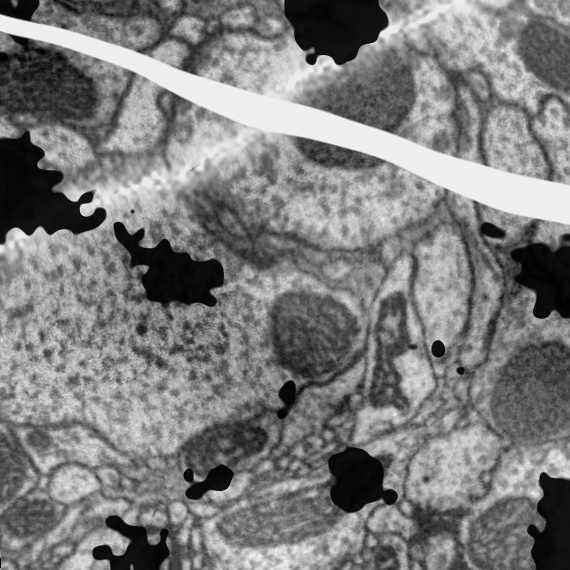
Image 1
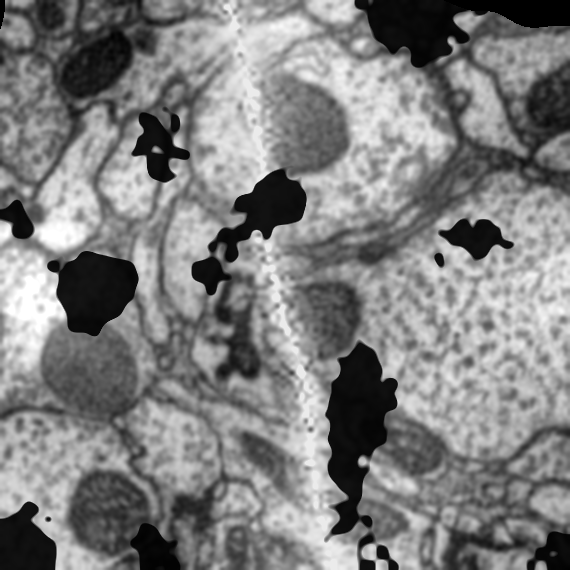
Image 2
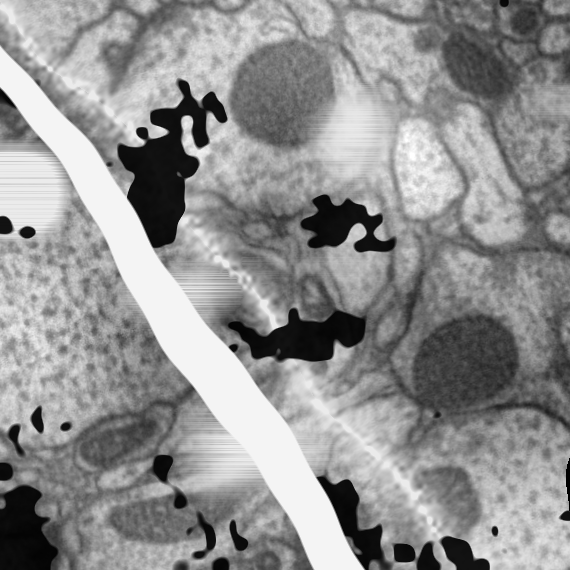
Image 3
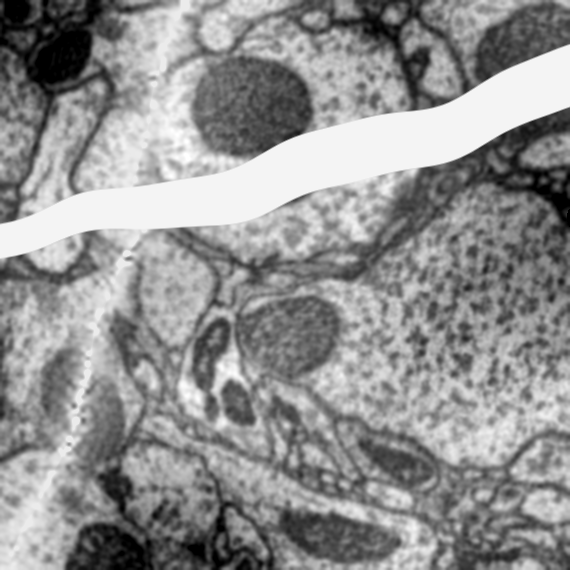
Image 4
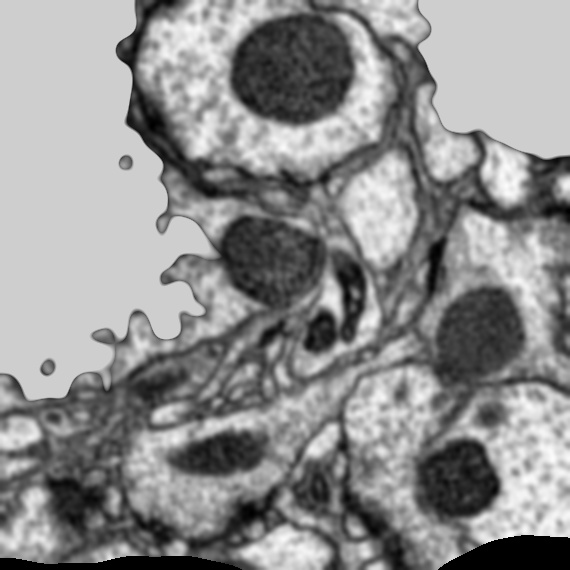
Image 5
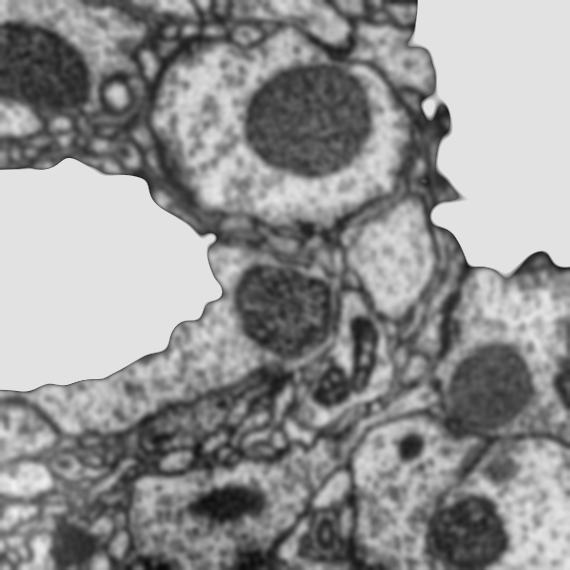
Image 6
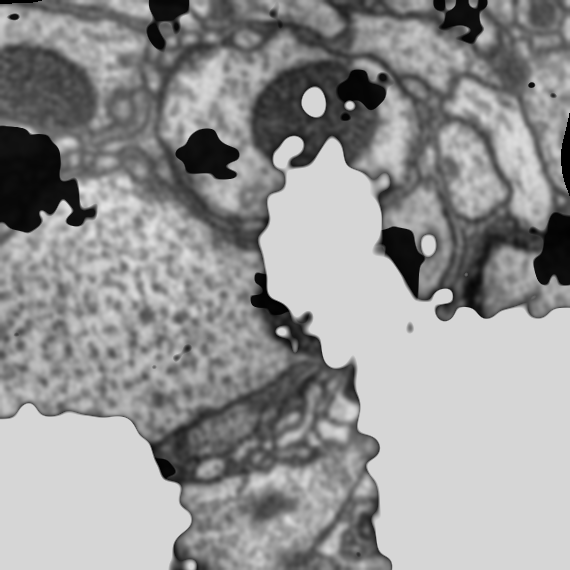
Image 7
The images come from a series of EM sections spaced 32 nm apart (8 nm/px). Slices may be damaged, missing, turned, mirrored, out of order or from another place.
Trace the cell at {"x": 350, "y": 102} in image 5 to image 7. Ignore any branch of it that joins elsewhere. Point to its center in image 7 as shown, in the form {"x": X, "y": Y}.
{"x": 255, "y": 135}

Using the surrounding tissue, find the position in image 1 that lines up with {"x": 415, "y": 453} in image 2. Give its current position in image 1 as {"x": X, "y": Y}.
{"x": 211, "y": 456}

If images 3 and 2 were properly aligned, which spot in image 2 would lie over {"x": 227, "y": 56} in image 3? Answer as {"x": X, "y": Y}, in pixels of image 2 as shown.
{"x": 360, "y": 102}

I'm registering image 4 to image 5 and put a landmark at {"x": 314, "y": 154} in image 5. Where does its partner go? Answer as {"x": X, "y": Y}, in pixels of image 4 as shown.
{"x": 243, "y": 238}

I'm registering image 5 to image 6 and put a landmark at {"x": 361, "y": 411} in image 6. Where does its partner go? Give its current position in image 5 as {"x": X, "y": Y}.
{"x": 351, "y": 359}

